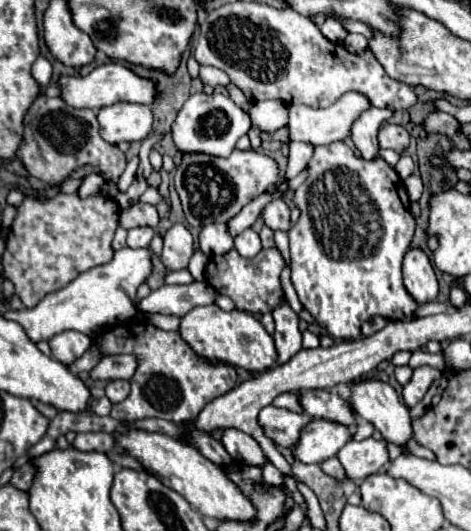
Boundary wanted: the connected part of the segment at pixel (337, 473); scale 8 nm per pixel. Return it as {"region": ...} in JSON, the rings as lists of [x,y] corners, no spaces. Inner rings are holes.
{"region":[[[337,457],[325,459],[325,461],[321,463],[321,469],[323,469],[327,475],[331,475],[331,477],[335,477],[335,479],[339,479],[339,481],[343,481],[343,479],[345,479],[343,467],[341,467],[341,463],[339,463],[339,459],[337,459]]]}

